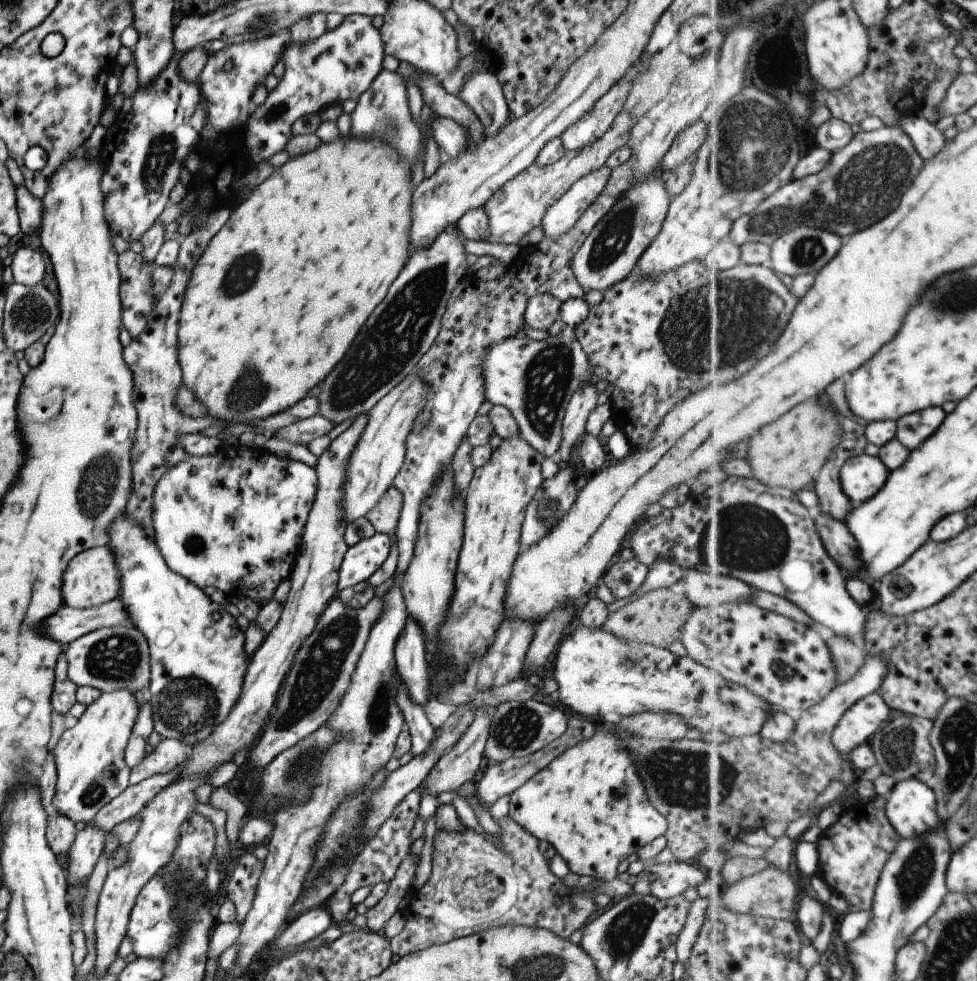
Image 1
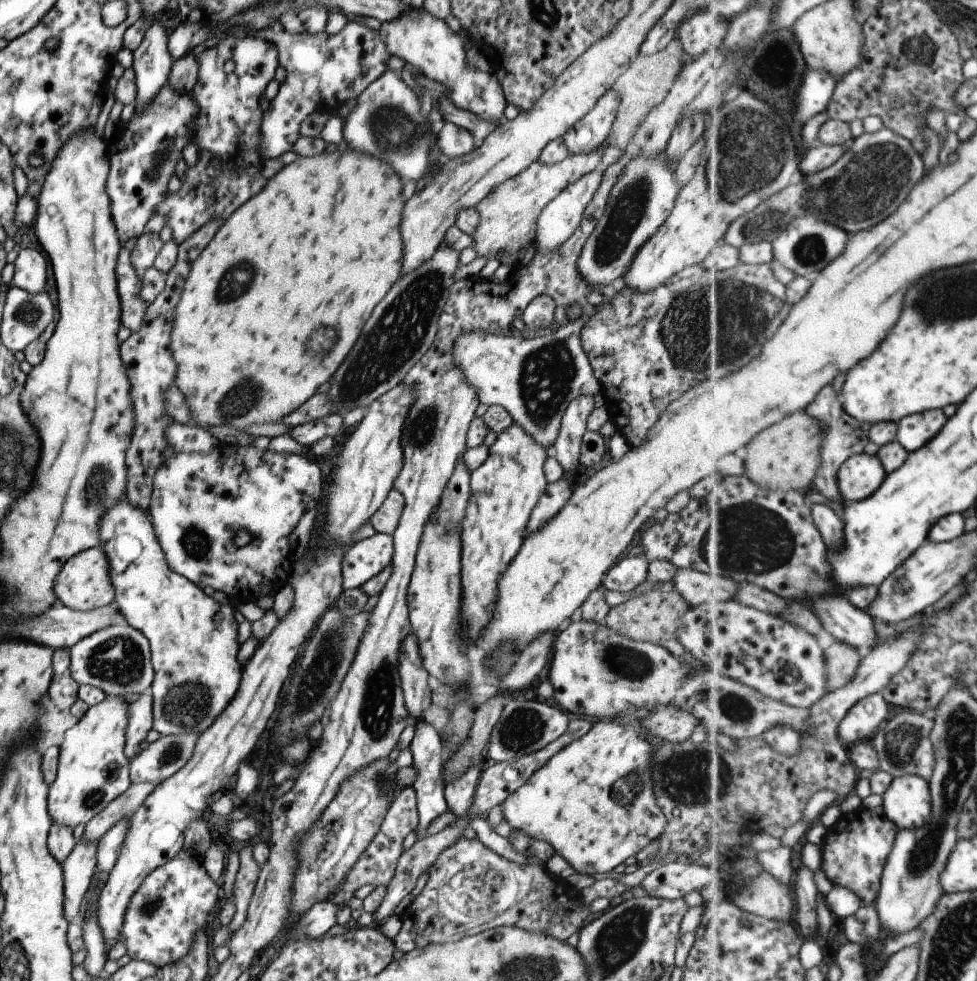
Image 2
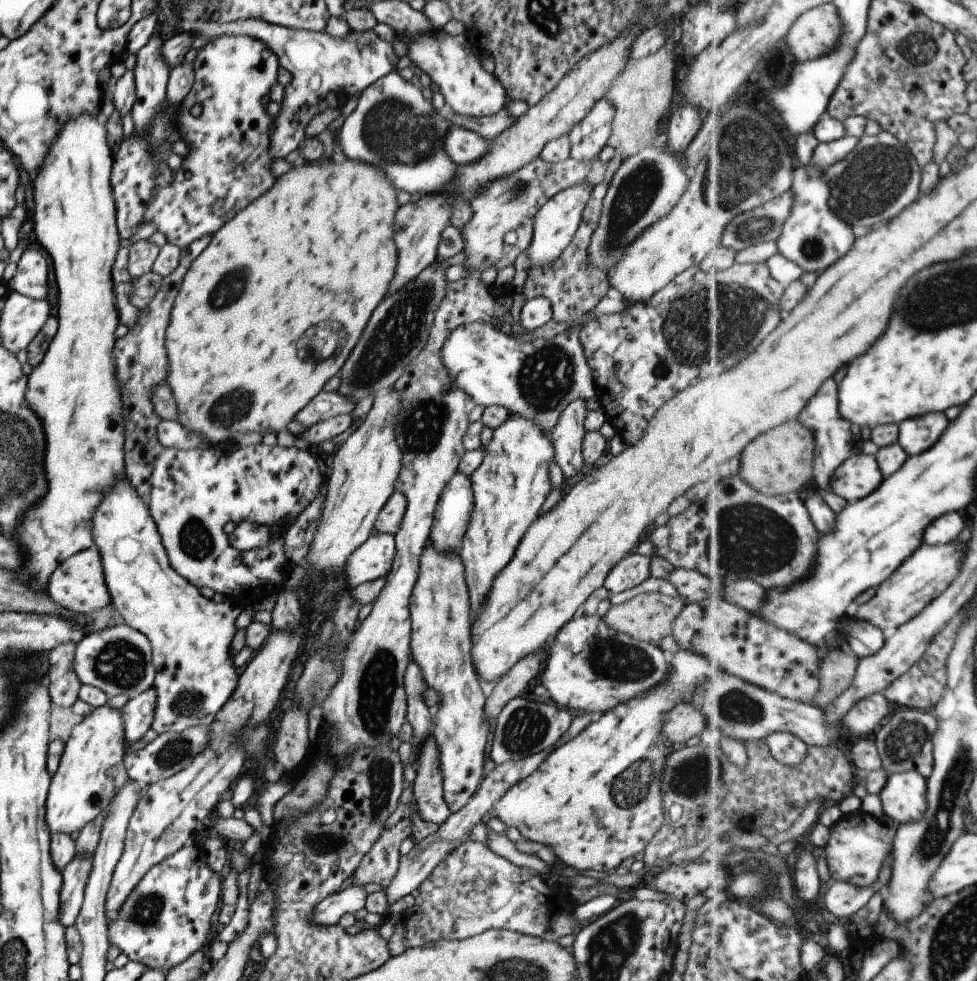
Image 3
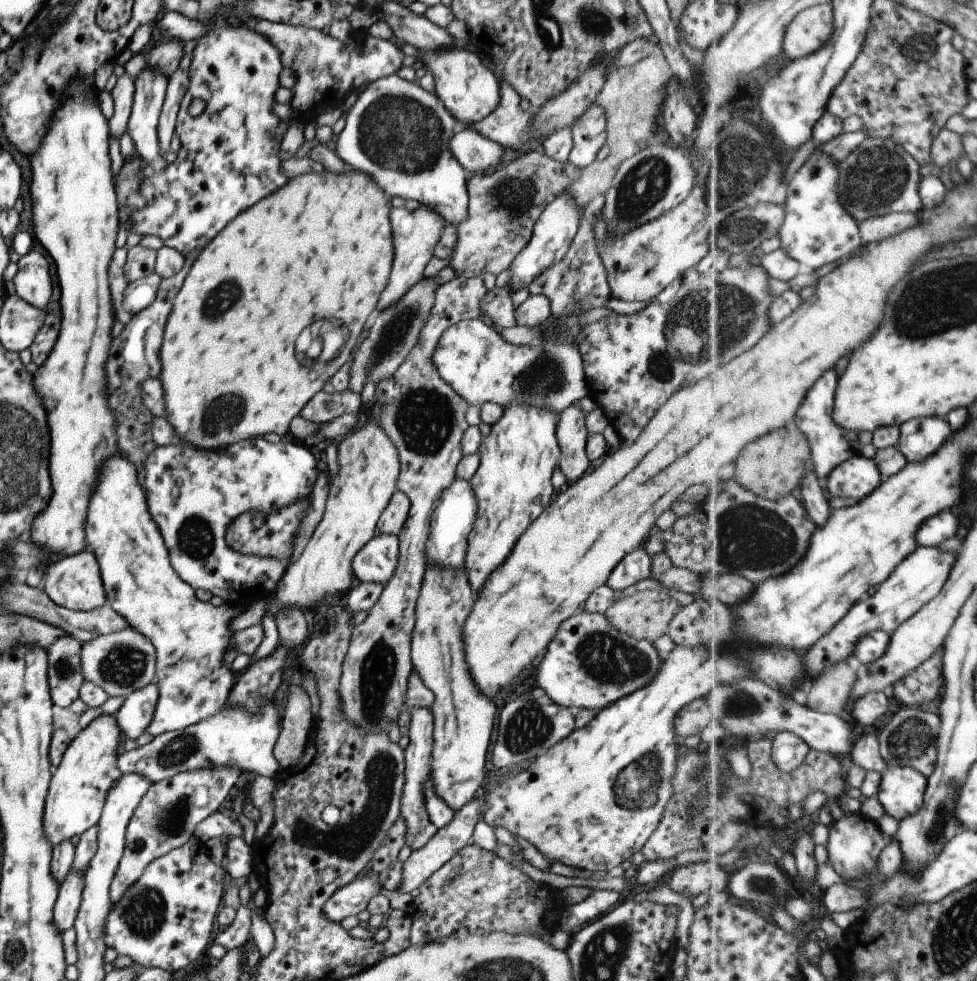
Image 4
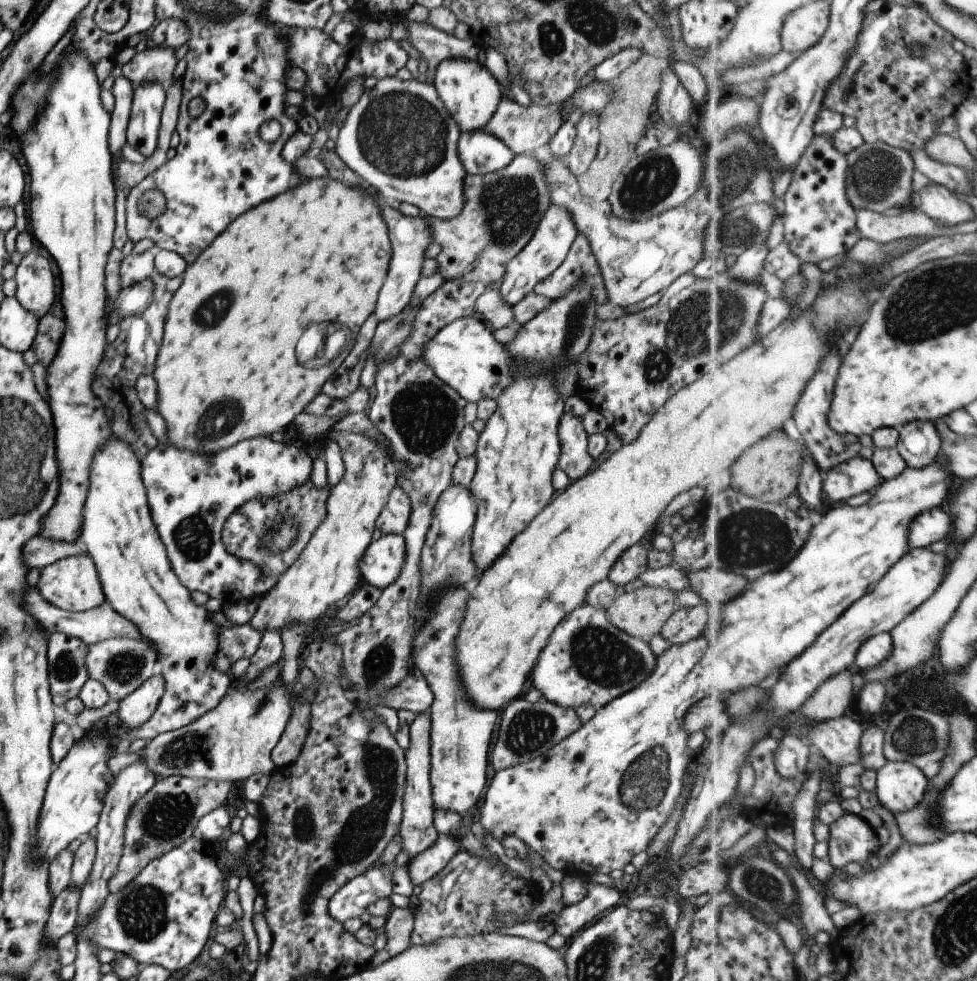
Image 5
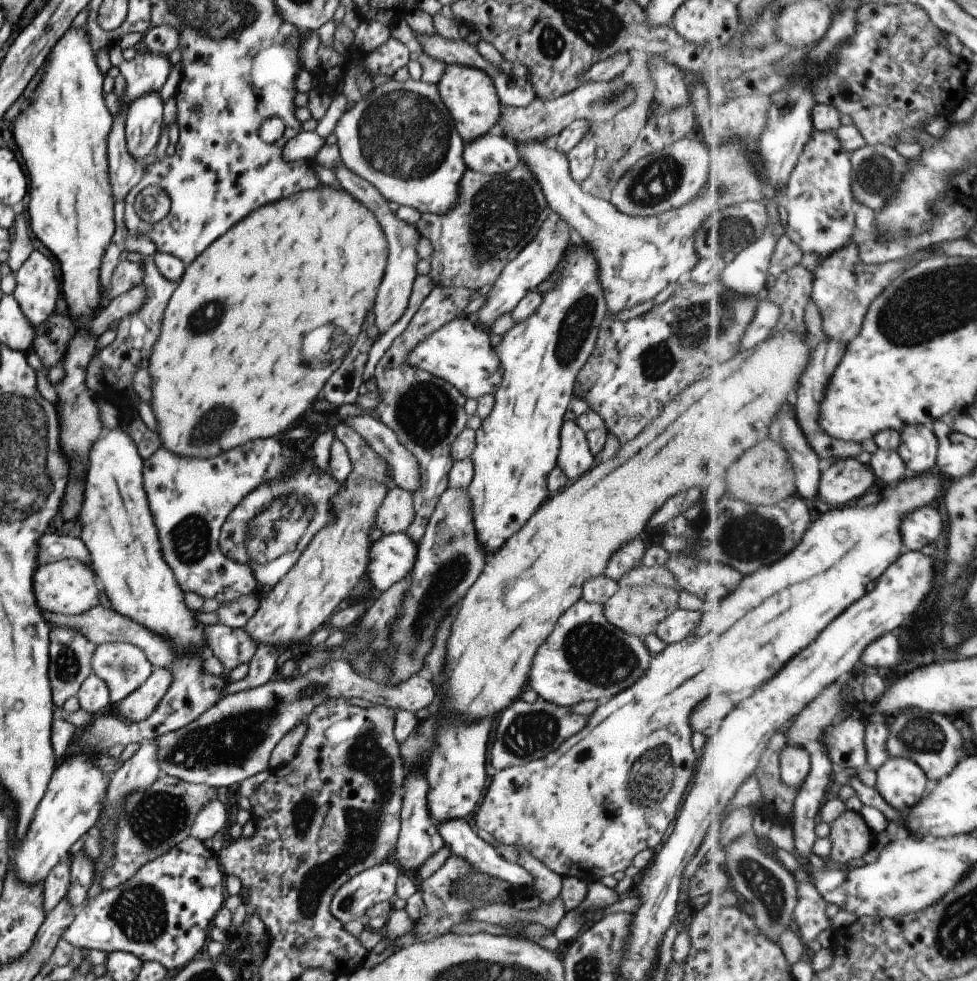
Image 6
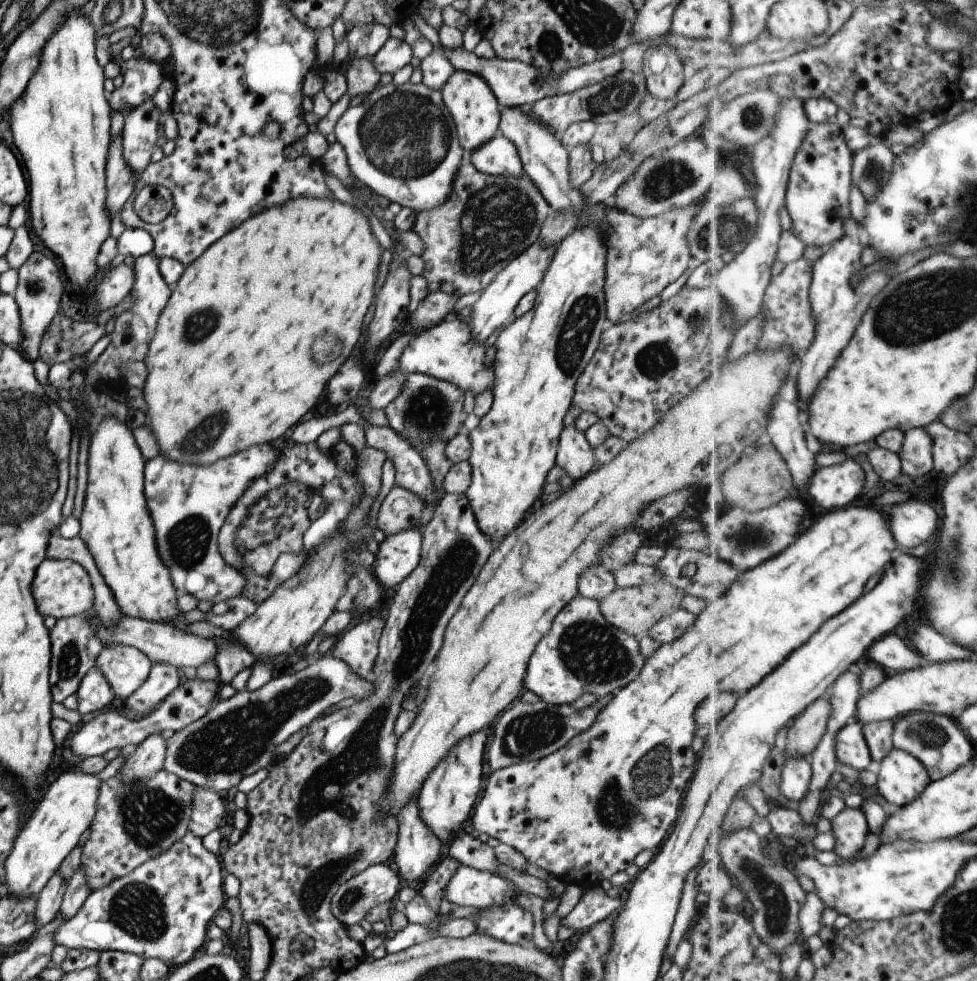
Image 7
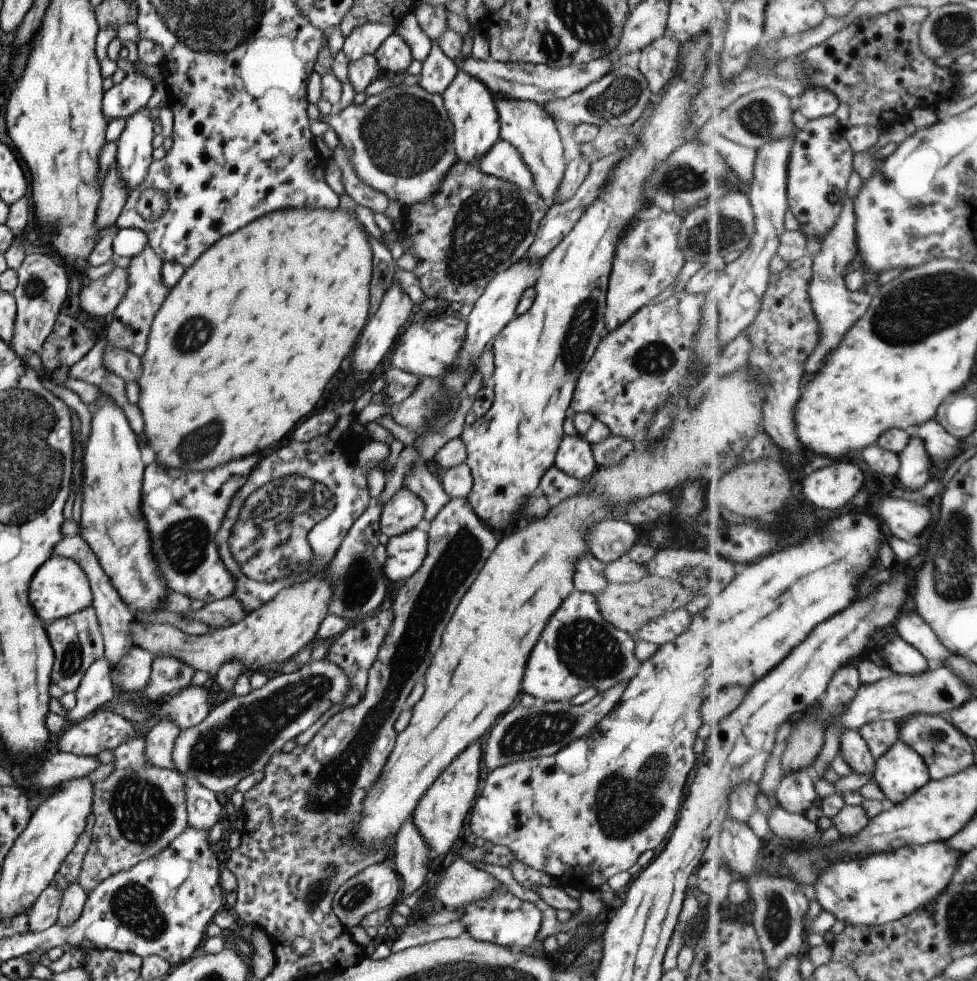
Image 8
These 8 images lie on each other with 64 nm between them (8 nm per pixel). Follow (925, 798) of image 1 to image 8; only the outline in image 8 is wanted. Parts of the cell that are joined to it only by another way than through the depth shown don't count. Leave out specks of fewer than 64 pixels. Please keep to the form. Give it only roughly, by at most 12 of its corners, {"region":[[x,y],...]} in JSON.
{"region":[[903,741],[876,761],[887,804],[932,781],[928,763]]}

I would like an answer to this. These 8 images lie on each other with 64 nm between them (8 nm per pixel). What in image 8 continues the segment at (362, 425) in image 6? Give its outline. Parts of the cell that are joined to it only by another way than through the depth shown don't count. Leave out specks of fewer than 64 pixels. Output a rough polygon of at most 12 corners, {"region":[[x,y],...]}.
{"region":[[423,461],[404,476],[403,487],[424,504],[429,524],[449,498]]}

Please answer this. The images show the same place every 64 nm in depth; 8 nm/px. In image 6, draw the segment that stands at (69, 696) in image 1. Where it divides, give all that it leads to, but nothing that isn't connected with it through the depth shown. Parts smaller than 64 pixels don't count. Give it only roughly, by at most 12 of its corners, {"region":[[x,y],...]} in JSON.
{"region":[[49,630],[49,688],[60,707],[91,674],[96,646]]}

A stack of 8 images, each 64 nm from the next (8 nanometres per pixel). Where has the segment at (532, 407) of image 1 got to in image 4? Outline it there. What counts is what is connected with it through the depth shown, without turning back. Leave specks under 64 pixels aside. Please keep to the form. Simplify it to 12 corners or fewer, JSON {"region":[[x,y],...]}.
{"region":[[485,320],[438,338],[437,374],[470,405],[557,415],[588,396],[577,345],[513,345]]}

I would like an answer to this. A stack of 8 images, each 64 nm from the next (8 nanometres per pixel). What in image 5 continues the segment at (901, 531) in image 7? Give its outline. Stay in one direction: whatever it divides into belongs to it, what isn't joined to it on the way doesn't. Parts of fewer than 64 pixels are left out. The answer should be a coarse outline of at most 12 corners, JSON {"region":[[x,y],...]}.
{"region":[[945,510],[913,526],[913,548],[945,540],[954,526]]}

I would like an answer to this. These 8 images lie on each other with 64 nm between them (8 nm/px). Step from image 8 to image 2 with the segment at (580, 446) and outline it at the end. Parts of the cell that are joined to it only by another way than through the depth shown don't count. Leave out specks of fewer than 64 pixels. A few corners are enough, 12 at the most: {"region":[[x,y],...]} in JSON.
{"region":[[593,396],[567,404],[550,451],[563,472],[579,464]]}

